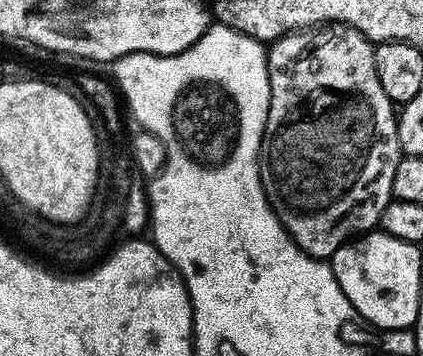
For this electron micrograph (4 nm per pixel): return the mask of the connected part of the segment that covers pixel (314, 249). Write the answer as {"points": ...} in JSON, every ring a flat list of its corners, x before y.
{"points":[[328,23,301,29,294,33,286,33,283,37,278,37,276,41,270,42,267,49,267,70,271,94,269,95,269,115,263,128,263,142,259,148,259,178,271,209,285,227,288,235,294,239,296,247,304,249,310,257,330,259,341,246,346,245,356,235,363,235,374,230,378,226,385,207,393,200,391,196,393,174,397,171,397,163,401,156,399,127,393,103,385,95,385,87,381,87,381,79,377,79,375,45,348,25]]}

